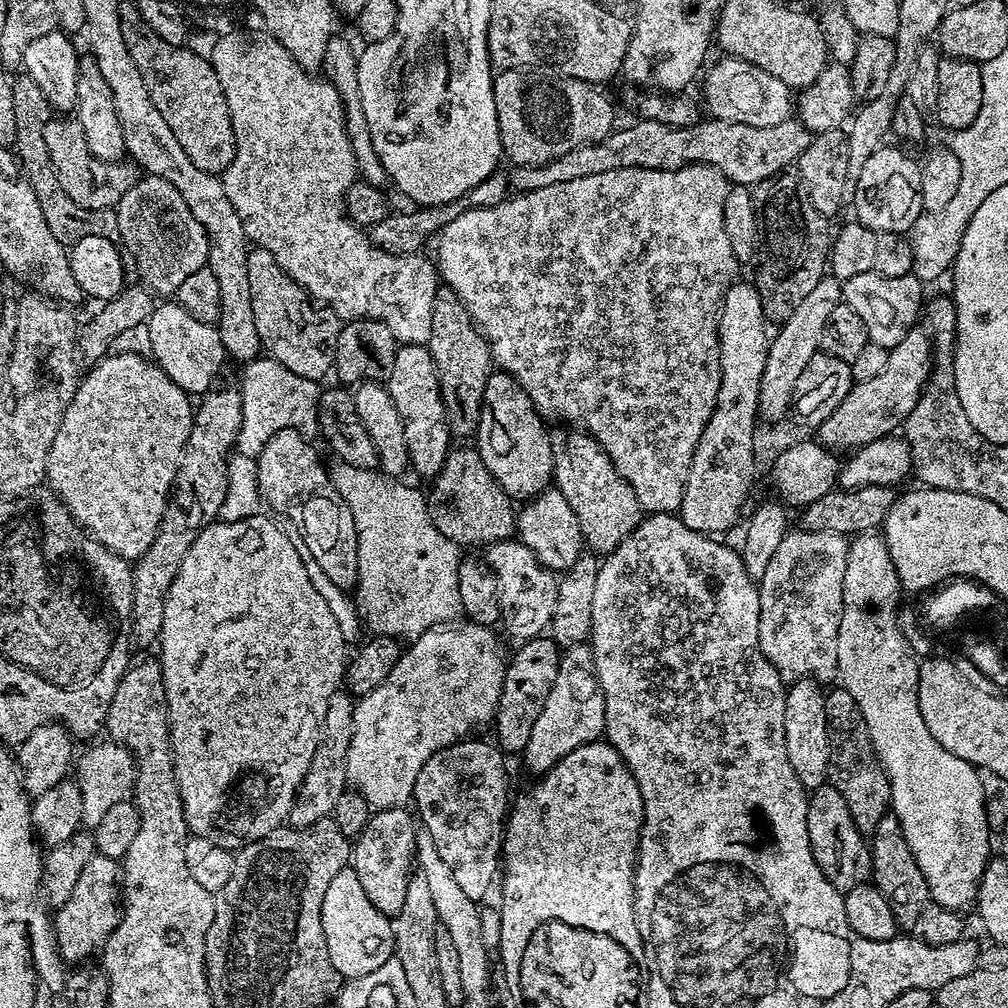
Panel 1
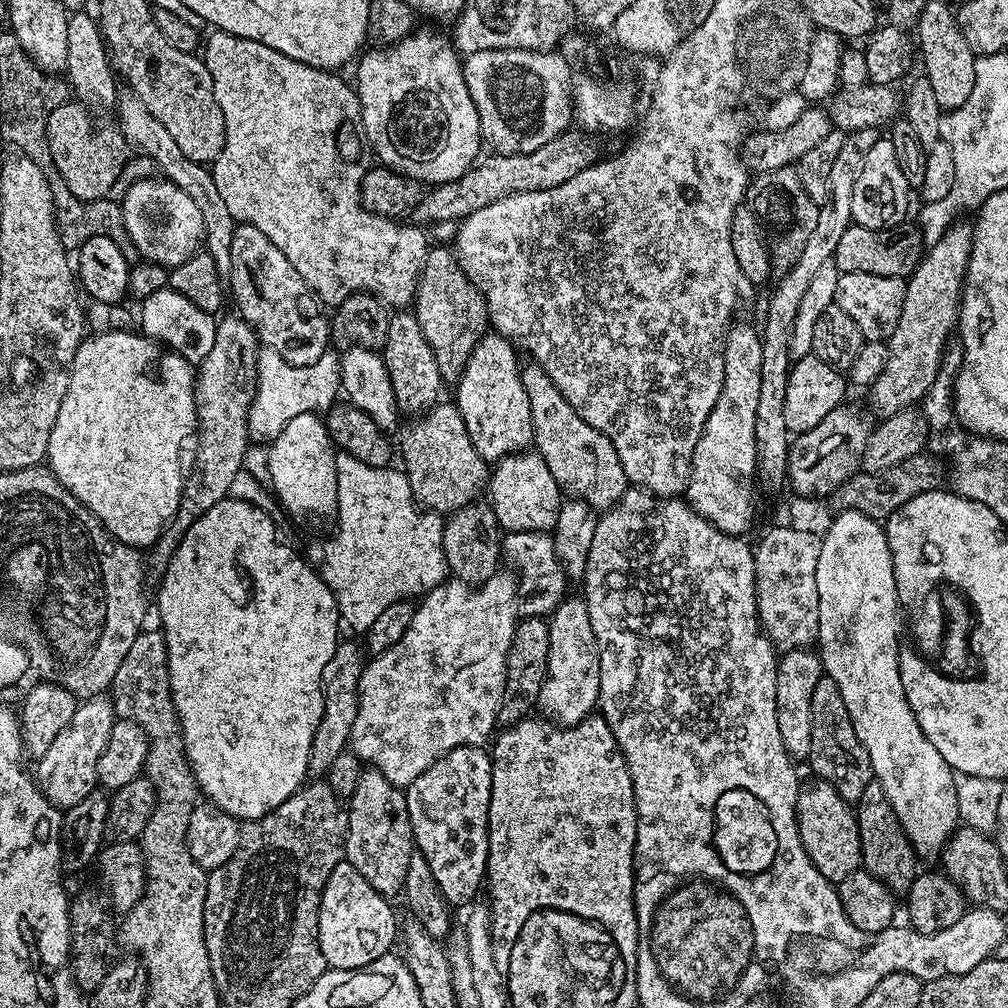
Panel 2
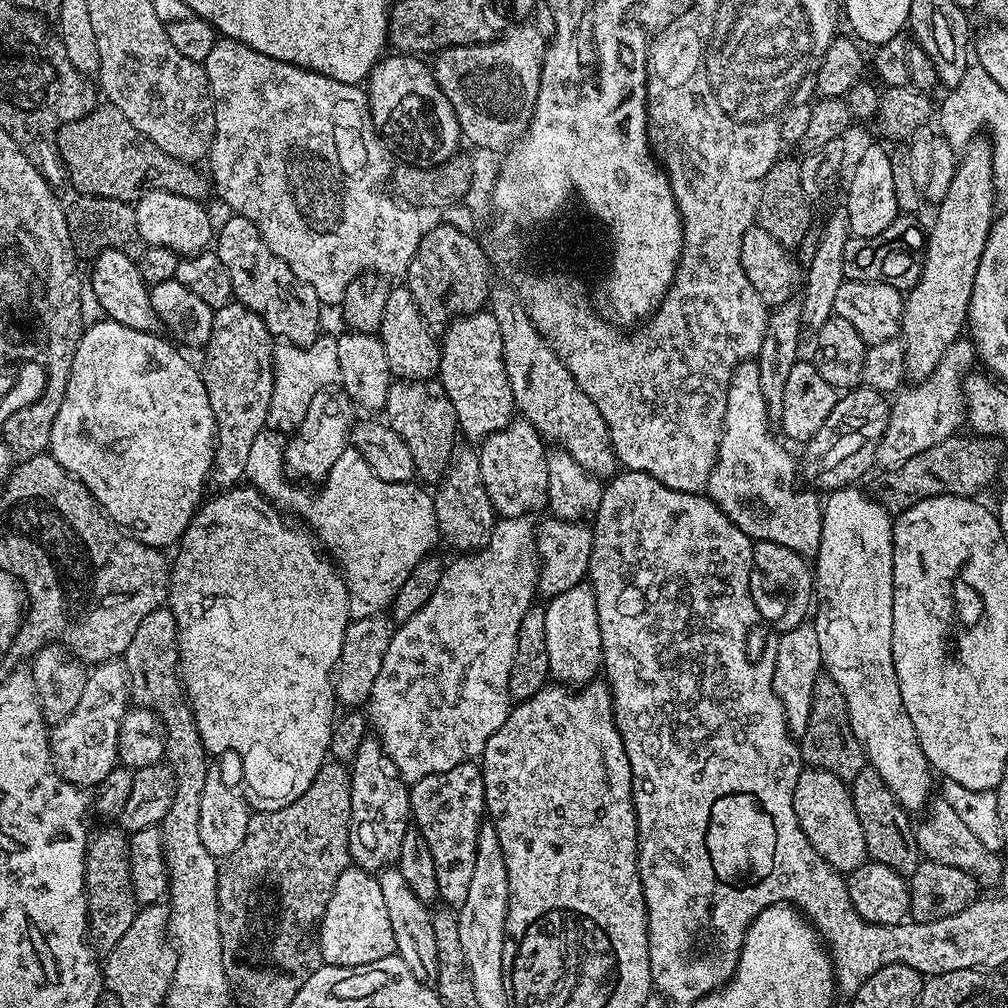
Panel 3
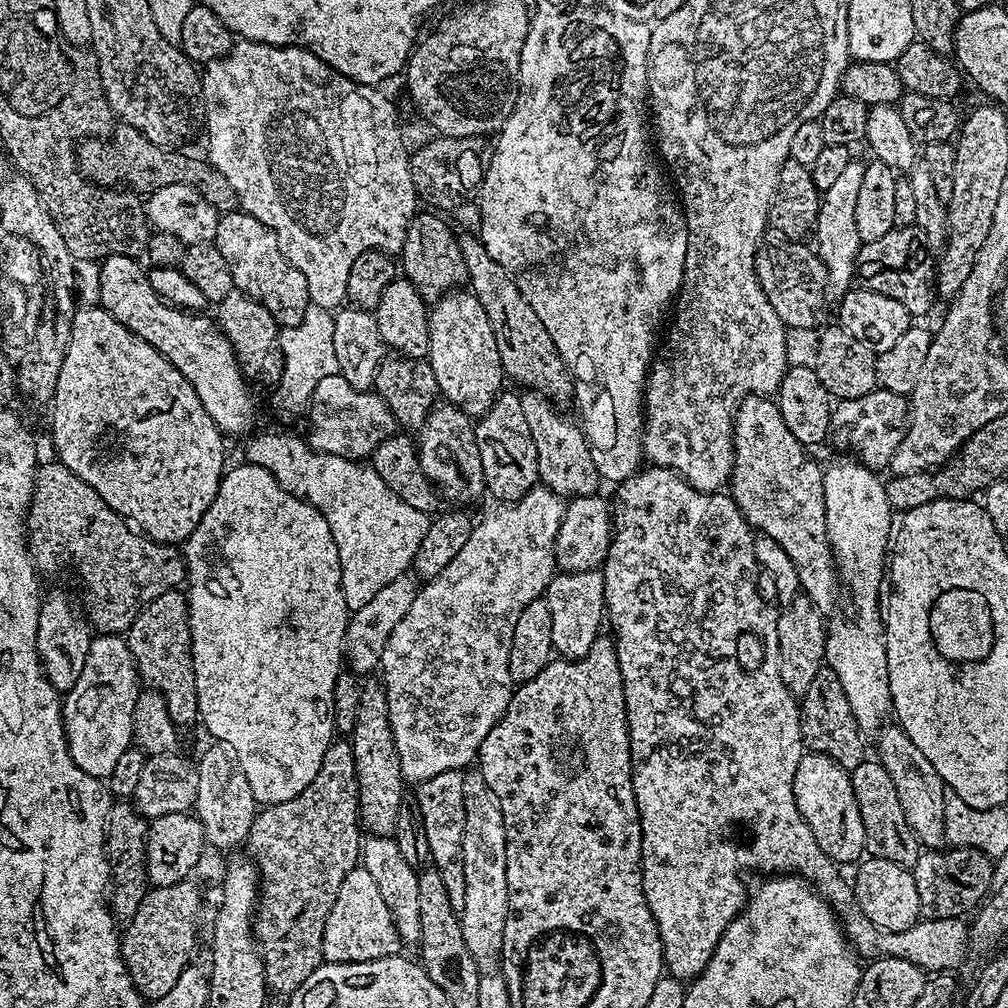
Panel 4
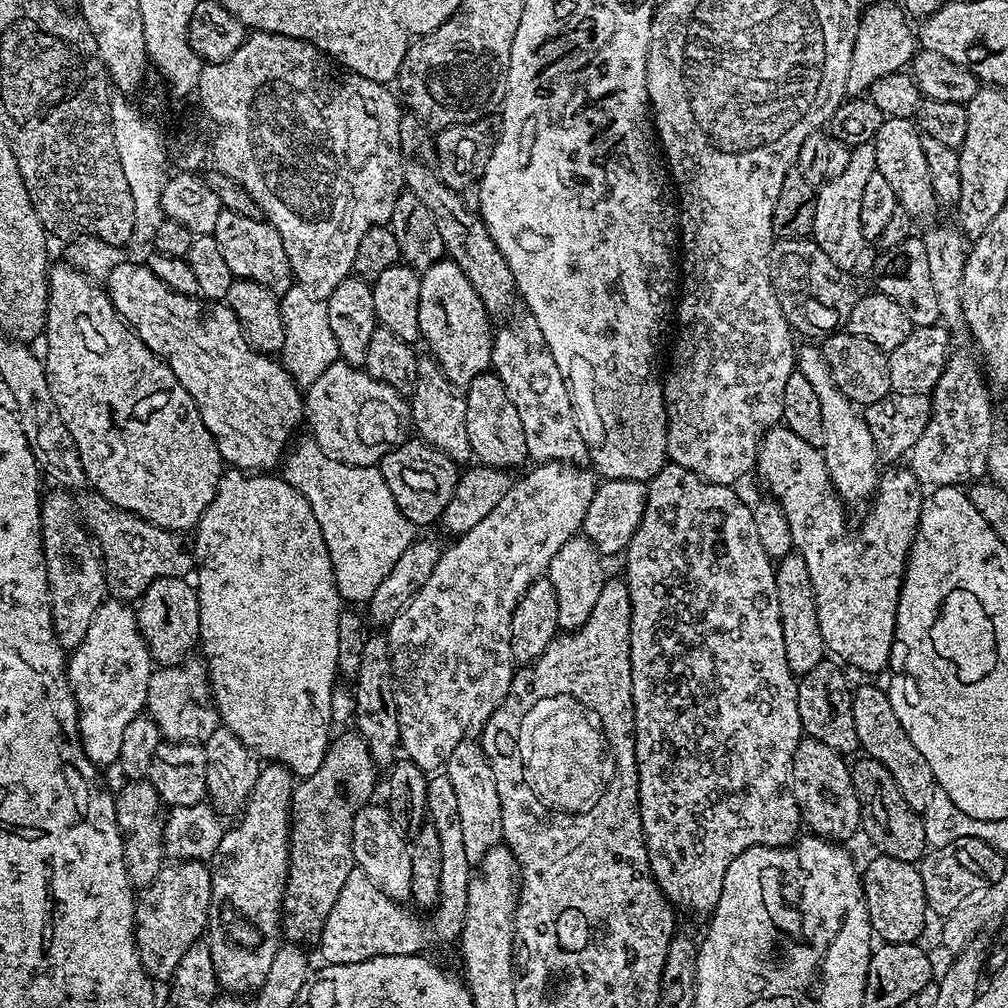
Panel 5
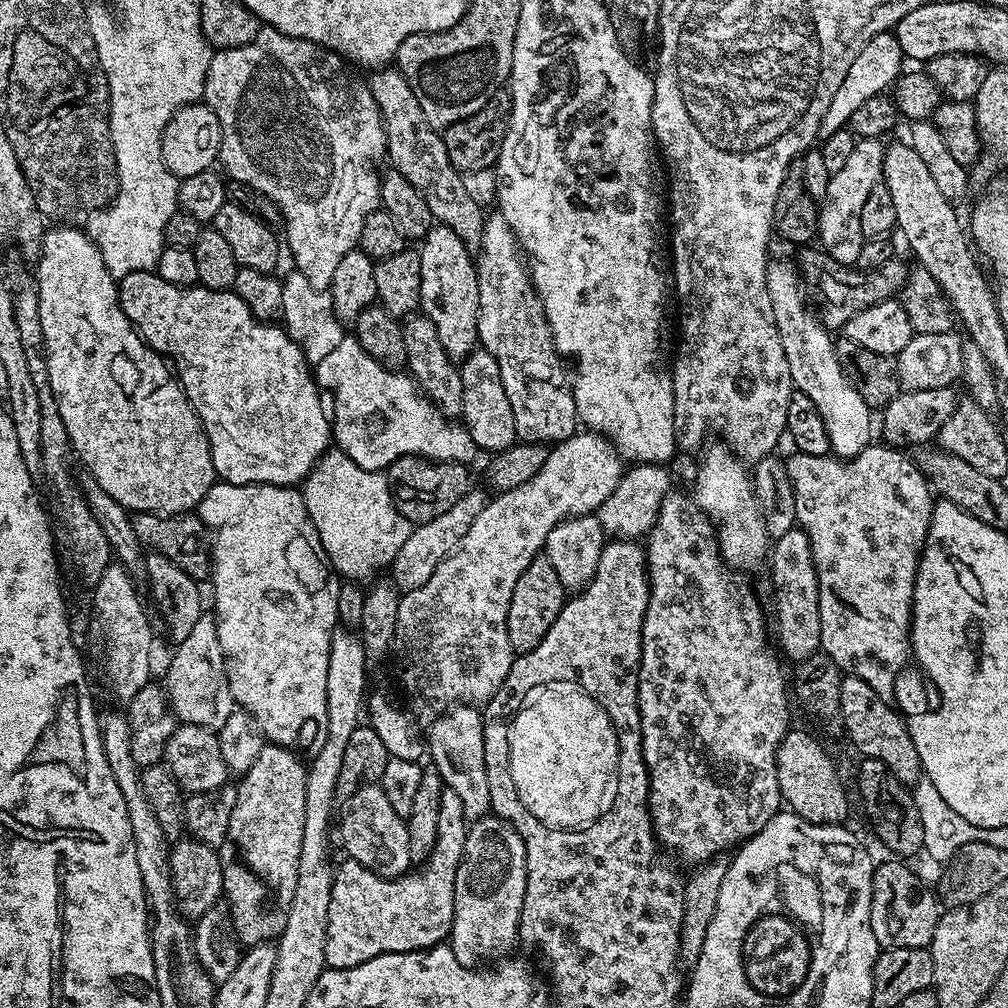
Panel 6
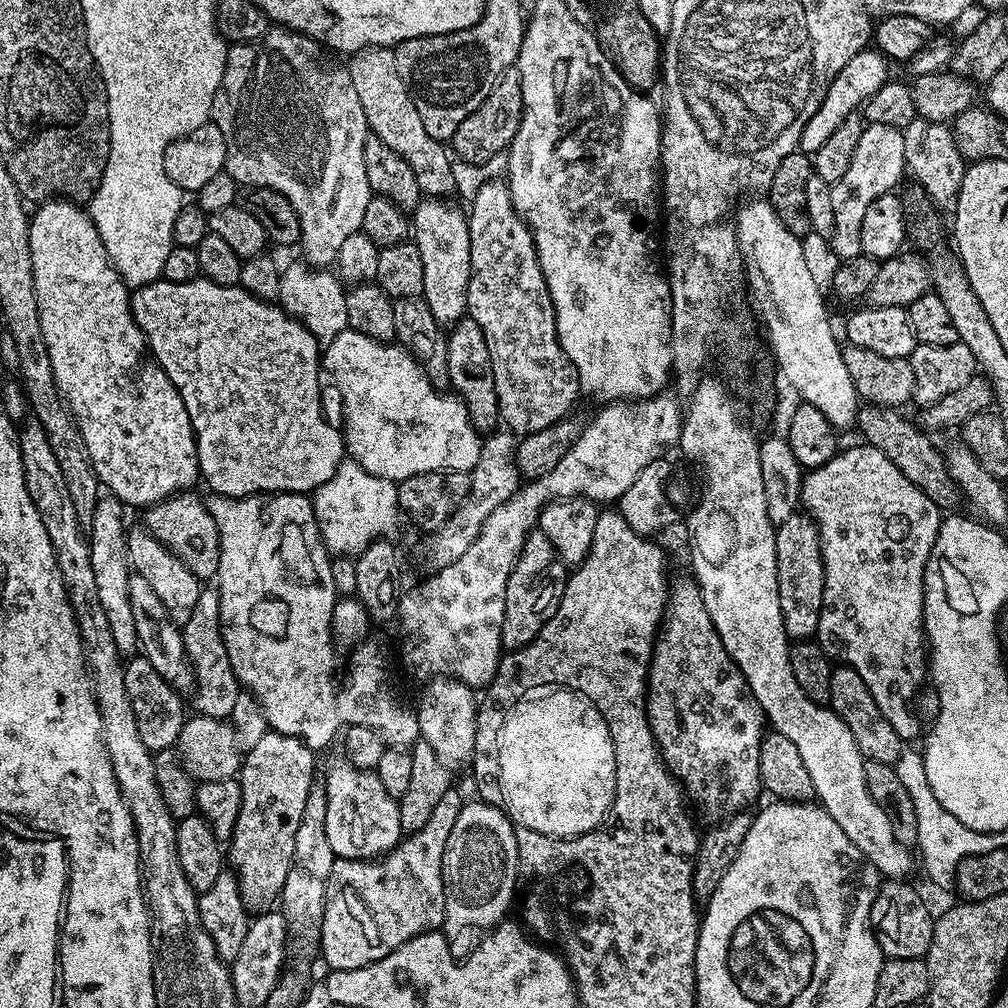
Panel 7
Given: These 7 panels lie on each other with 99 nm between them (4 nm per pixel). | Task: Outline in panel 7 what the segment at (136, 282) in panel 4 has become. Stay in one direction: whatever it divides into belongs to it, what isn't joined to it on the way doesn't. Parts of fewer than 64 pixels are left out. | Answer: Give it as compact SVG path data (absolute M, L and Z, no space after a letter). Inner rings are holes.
M166 279L156 280L152 284L144 284L131 293L132 316L136 325L144 331L152 355L155 356L160 368L170 378L170 382L178 390L182 402L186 406L186 414L192 419L192 429L196 435L196 449L200 463L200 475L203 483L212 487L211 491L218 496L255 496L257 494L275 494L278 492L298 492L301 494L315 493L338 470L340 461L345 459L346 449L344 438L339 427L336 428L324 417L324 408L320 405L320 376L322 377L322 345L320 341L306 330L306 326L288 315L283 308L275 303L260 300L237 286L218 286L205 280L190 282L170 282Z

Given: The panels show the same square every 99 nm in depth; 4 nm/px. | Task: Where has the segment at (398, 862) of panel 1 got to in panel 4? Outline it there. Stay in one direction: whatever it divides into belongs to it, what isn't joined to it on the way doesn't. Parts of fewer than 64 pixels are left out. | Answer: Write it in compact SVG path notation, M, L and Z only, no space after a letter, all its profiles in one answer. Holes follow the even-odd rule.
M365 679L360 690L358 718L355 719L354 730L350 735L358 782L358 819L365 833L392 836L398 821L399 808L406 801L406 781L400 772L394 746L394 730L390 730L390 706L386 702L384 685L379 679Z

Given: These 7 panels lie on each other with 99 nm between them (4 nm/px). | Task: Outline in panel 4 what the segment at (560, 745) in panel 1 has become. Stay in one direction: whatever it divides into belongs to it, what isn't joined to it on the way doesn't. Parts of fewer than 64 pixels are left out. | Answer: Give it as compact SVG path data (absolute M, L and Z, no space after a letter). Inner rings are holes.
M560 572L553 575L548 583L546 599L550 606L550 634L552 635L552 647L557 657L566 660L577 660L586 654L590 654L590 646L594 646L597 637L602 634L602 628L606 620L604 607L604 573L595 572Z

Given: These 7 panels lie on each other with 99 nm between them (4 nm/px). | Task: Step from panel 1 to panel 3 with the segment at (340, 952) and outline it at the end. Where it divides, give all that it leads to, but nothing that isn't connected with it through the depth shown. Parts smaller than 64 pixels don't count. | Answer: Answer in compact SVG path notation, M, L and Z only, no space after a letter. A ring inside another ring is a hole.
M351 867L342 870L320 923L321 961L324 964L336 964L340 968L357 968L372 960L391 956L395 950L394 934L376 936L376 928L372 928L372 904L364 904L364 896L352 896Z

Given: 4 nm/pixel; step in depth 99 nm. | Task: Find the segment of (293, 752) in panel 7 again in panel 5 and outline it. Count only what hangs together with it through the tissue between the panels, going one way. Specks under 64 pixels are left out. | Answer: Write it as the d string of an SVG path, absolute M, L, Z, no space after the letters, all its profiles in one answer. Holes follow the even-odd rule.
M275 762L265 763L254 782L248 805L233 823L237 824L225 831L210 861L212 901L208 911L206 939L210 956L214 958L216 983L228 994L252 994L259 990L262 982L266 982L266 974L270 974L270 966L282 947L282 909L284 887L288 881L288 834L293 787L294 777L288 769Z

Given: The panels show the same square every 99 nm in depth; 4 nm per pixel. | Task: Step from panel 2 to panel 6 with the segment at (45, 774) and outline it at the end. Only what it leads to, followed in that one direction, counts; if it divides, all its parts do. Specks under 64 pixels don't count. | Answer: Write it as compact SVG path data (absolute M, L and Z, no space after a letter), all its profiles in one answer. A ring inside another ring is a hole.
M113 562L102 570L102 578L91 589L92 608L100 615L100 628L104 631L104 680L108 688L121 702L127 702L142 690L142 686L150 683L148 676L152 672L152 656L148 651L152 648L152 626L148 622L148 616L144 613L144 604L136 593L137 585L129 572L119 564Z

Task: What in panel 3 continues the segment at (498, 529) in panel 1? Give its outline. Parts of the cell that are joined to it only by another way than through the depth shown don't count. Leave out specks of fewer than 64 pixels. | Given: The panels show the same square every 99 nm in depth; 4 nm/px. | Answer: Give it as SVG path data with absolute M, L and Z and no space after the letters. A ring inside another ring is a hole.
M393 379L382 412L387 424L399 434L402 442L406 442L406 446L410 446L410 458L414 458L416 476L419 479L439 481L454 455L452 443L458 437L454 406L448 401L446 390L439 379Z

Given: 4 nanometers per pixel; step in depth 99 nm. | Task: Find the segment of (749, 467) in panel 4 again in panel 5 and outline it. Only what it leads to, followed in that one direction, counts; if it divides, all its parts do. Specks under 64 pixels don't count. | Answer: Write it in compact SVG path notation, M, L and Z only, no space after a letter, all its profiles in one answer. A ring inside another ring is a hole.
M777 426L770 428L760 439L760 449L756 455L755 475L760 475L761 482L768 484L772 491L769 492L771 499L779 500L784 507L786 522L790 522L793 549L799 556L806 558L806 567L809 568L810 578L814 582L818 626L822 630L825 649L845 665L853 664L860 672L882 671L892 656L892 644L894 648L897 643L896 615L904 581L904 567L908 561L910 546L916 537L926 495L918 478L914 478L911 468L893 468L896 468L893 472L885 471L880 483L876 485L876 495L871 505L873 508L869 510L868 517L864 520L864 529L860 532L864 541L860 541L848 533L848 520L844 517L846 505L830 482L821 449L810 446L810 442L802 442L802 438L794 434L794 430Z

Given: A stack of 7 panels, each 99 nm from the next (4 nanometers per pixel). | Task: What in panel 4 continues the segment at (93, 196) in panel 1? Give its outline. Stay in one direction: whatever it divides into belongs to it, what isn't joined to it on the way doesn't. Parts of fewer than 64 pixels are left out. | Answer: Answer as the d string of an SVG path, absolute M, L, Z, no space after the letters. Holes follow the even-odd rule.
M121 123L119 127L112 140L84 140L75 149L74 157L80 163L78 170L93 184L127 186L140 194L157 192L162 186L185 184L198 190L221 214L240 208L238 194L234 194L226 174L220 173L207 158L199 160L196 156L187 156L184 150L158 146L129 124Z

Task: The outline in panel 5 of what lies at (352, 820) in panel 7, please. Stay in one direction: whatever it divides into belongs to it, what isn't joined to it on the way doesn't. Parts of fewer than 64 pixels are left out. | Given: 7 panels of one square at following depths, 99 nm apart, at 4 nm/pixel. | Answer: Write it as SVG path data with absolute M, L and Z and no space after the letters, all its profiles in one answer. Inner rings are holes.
M369 802L354 818L352 827L352 845L354 846L354 858L356 867L365 872L367 878L374 882L374 886L387 898L399 902L411 901L410 890L410 847L405 835L396 828L383 803Z

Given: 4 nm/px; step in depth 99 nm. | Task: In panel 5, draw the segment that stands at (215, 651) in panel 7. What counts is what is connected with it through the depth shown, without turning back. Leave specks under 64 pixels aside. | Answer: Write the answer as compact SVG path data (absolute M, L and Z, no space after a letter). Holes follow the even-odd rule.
M189 658L180 664L160 666L150 674L150 682L146 686L146 702L144 703L147 715L158 726L161 737L170 744L198 744L203 745L204 741L214 734L214 730L221 728L220 712L216 708L216 701L213 700L208 683L208 665L200 658Z

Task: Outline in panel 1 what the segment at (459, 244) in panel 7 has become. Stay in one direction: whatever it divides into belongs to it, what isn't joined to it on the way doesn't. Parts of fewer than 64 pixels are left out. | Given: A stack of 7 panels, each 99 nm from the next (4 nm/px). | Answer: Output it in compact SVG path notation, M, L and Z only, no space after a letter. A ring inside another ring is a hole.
M496 370L484 379L475 420L474 447L480 453L486 470L490 470L509 497L530 498L549 485L552 480L552 438L549 429L544 429L545 421L530 402L526 390L518 386L510 373Z

